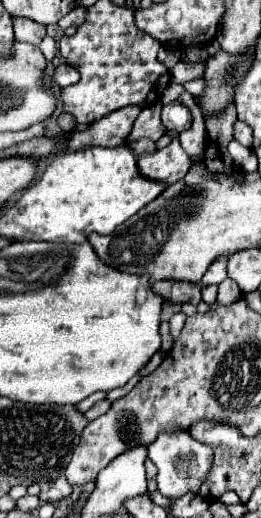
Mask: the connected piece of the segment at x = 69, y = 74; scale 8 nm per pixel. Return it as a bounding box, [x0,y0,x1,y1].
[53,65,79,89]

